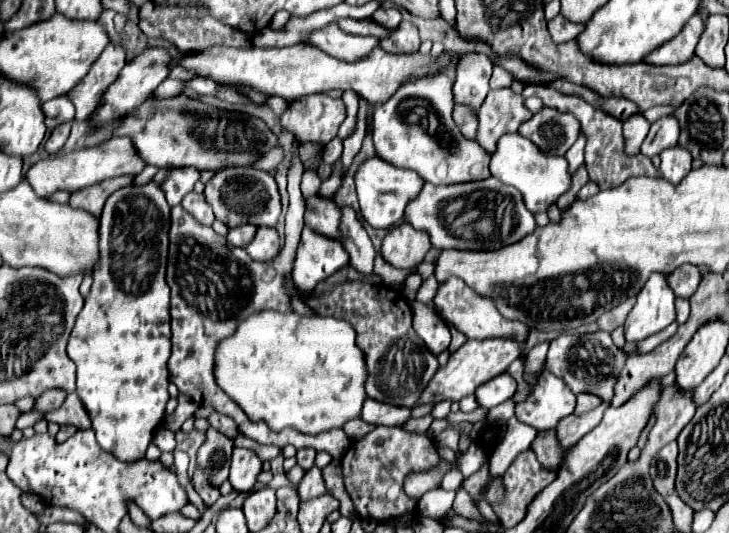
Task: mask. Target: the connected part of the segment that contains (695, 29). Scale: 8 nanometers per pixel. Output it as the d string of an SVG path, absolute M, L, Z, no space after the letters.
M695 14L685 26L675 40L669 40L667 44L661 44L655 48L655 52L649 52L643 62L653 64L653 66L665 66L665 64L685 64L691 60L695 46L699 42L699 36L703 32L703 20L699 14Z

